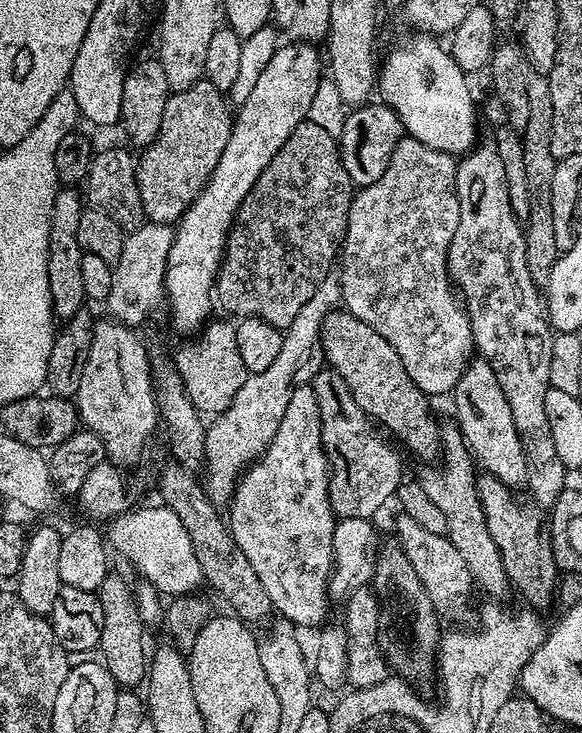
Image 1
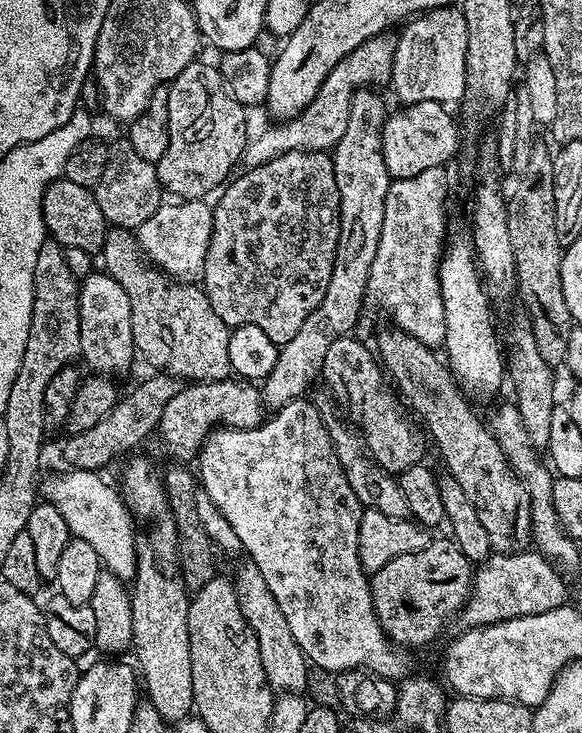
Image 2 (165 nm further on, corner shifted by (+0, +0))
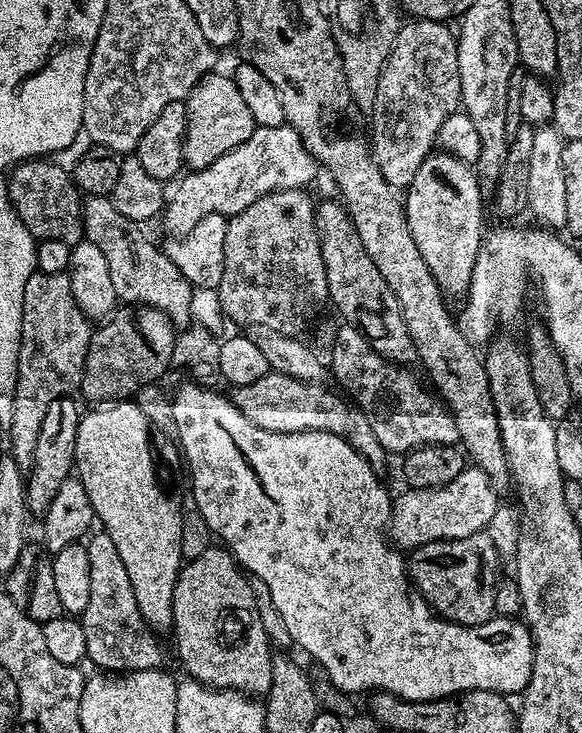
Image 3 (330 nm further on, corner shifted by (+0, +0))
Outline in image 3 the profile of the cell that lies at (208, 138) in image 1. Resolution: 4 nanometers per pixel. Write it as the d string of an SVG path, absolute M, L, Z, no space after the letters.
M231 75L203 76L187 98L188 134L184 145L184 162L189 169L209 167L212 162L221 158L227 151L246 142L254 134L257 125L254 114L250 114L242 94L238 91L235 79Z

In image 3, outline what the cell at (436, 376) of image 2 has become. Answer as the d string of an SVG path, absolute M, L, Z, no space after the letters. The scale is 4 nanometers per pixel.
M319 201L316 207L316 230L320 235L320 249L323 265L326 266L331 307L336 307L347 323L359 328L378 354L382 354L394 364L415 365L417 358L414 342L406 330L398 298L394 298L394 290L390 290L386 278L378 274L378 266L374 266L370 254L362 245L347 209L339 201Z

